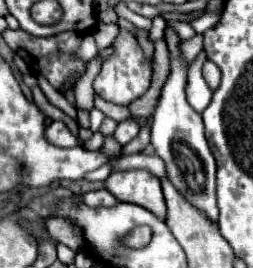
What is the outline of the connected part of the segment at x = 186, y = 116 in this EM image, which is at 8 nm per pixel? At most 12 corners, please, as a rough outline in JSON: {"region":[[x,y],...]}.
{"region":[[172,28],[172,72],[152,116],[166,176],[218,222],[216,162],[202,116],[186,102]]}

